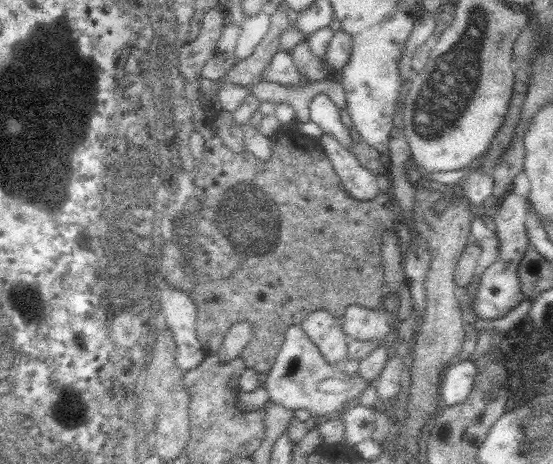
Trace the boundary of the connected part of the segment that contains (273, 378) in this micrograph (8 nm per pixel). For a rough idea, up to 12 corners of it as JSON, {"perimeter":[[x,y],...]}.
{"perimeter":[[297,323],[262,386],[320,423],[372,381],[328,364]]}

